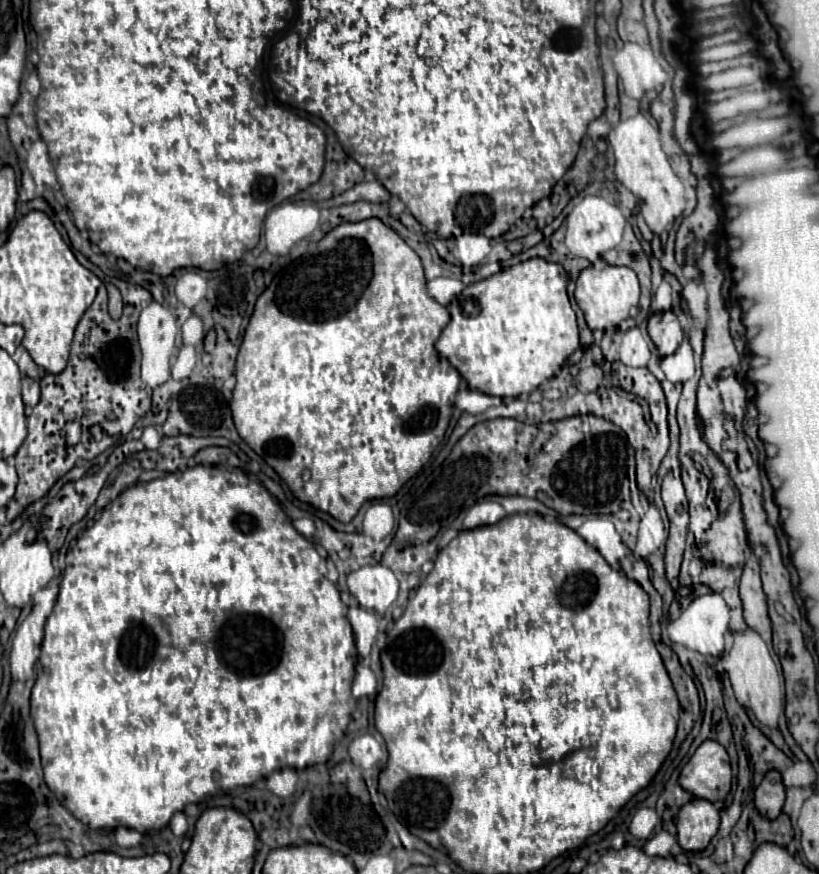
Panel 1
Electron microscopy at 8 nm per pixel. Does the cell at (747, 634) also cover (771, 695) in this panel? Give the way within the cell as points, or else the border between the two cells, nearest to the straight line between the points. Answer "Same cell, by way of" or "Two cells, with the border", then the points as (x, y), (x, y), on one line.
Same cell, by way of (758, 665)

